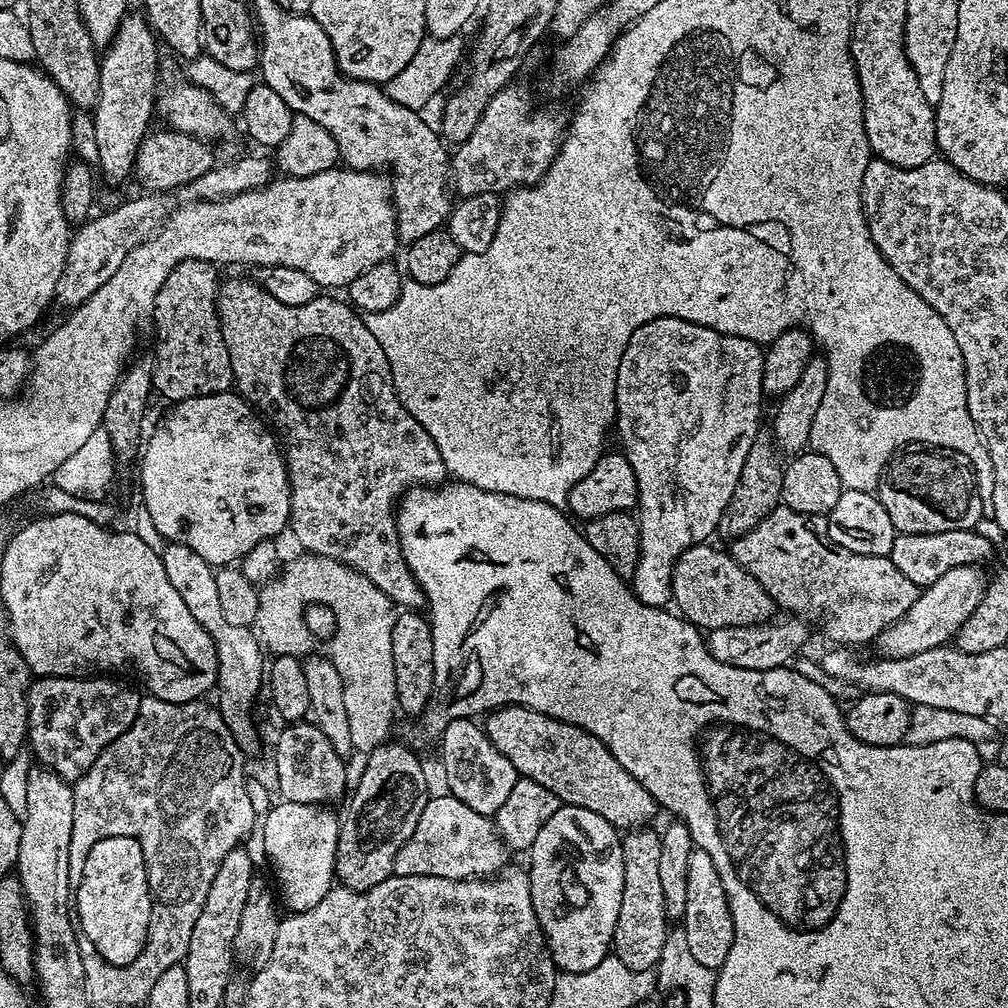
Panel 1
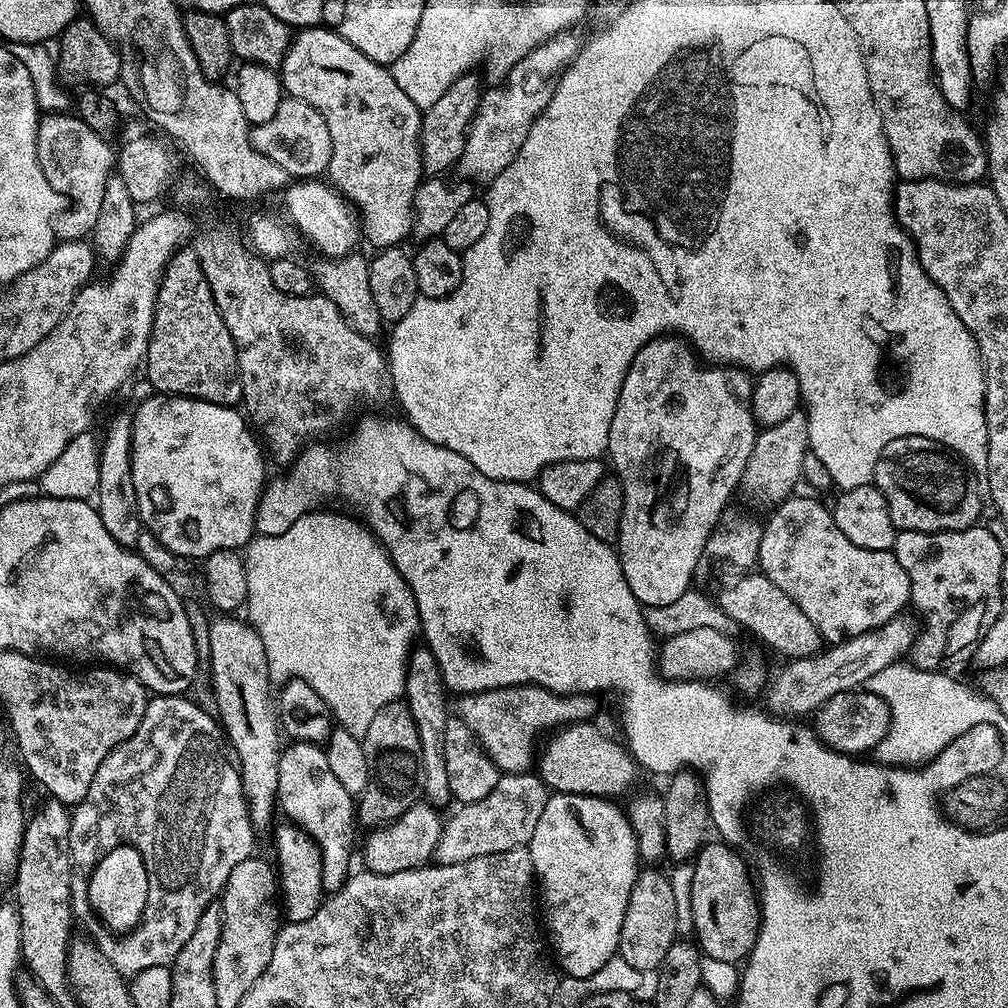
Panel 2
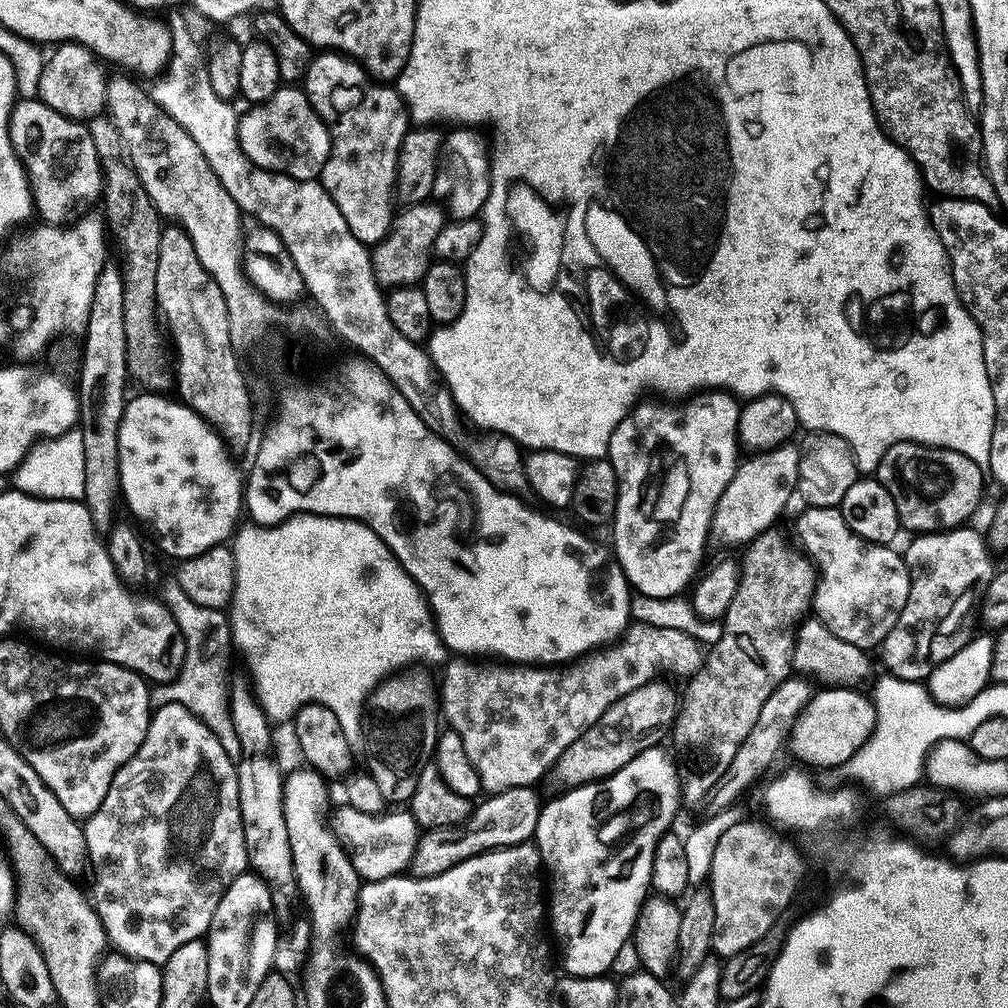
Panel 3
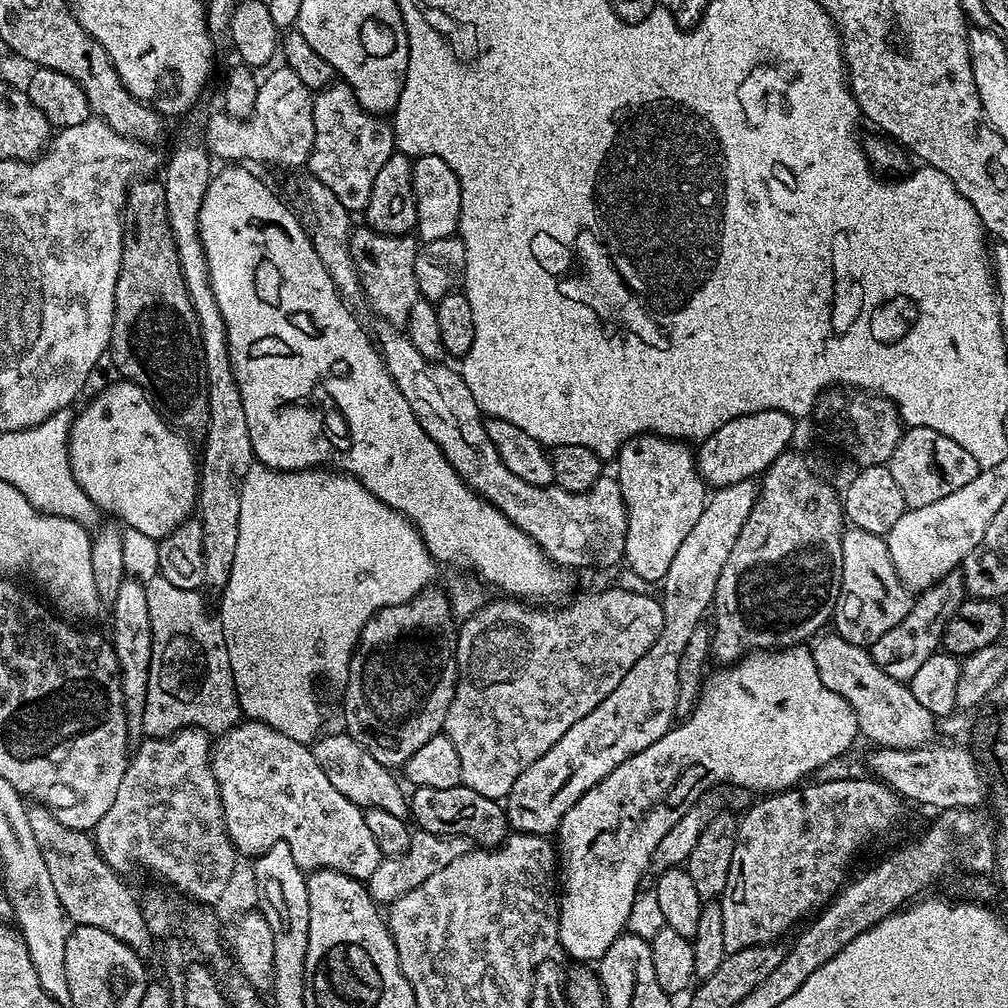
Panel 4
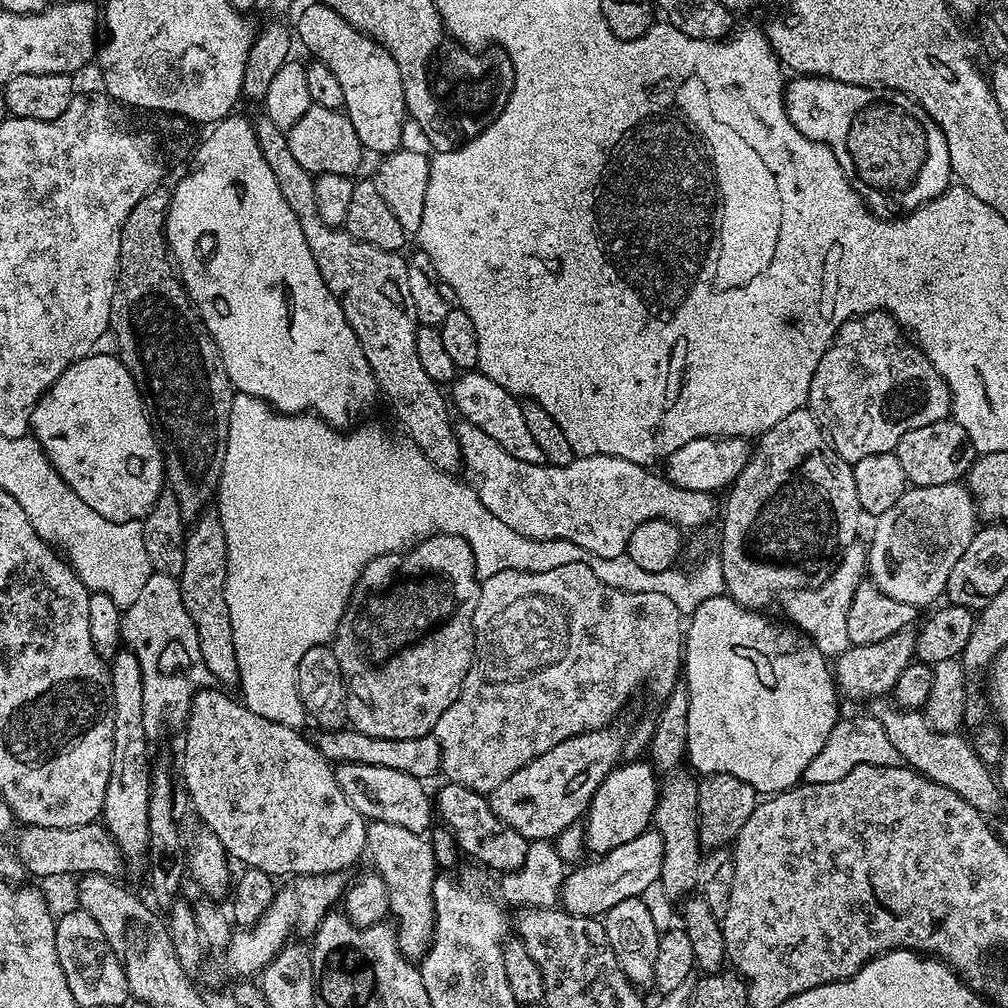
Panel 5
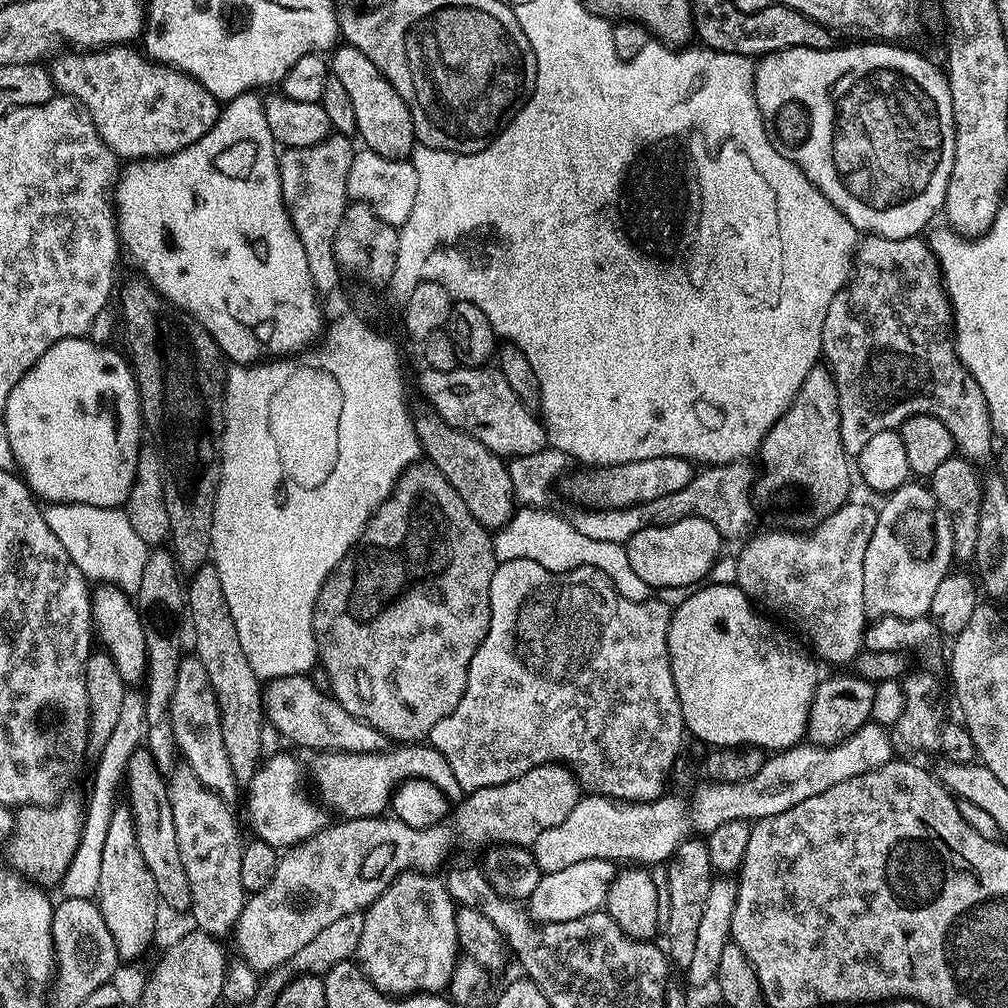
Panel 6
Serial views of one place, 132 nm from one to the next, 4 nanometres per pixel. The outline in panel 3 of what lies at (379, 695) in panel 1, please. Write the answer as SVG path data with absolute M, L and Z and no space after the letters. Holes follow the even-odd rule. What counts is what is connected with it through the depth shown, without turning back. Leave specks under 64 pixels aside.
M293 514L288 517L288 519L283 520L281 524L275 524L269 528L263 528L260 524L254 524L251 522L245 523L244 525L237 527L234 533L234 539L231 541L230 547L232 549L232 557L236 563L236 577L234 578L234 590L232 591L232 603L230 605L230 621L231 621L231 632L232 632L232 643L234 645L235 651L244 659L244 664L248 667L247 675L250 677L250 687L255 693L256 701L260 704L260 708L264 711L265 715L268 716L269 721L277 722L276 720L288 720L291 721L295 717L296 712L302 706L307 704L321 704L326 706L330 710L334 710L334 718L338 718L338 722L342 726L344 731L344 737L346 742L354 750L359 749L365 743L364 739L364 703L368 700L368 695L375 690L377 684L381 680L393 675L406 668L415 662L421 662L423 665L432 666L428 664L437 664L437 666L443 665L445 661L449 659L450 653L447 646L444 644L444 639L440 637L440 631L436 629L436 621L432 618L432 609L428 607L428 597L425 596L424 592L416 583L414 578L408 573L404 567L398 562L398 558L393 554L392 551L386 546L386 542L382 542L382 538L378 534L374 534L374 530L370 530L368 527L362 523L361 520L345 520L342 516L313 516L311 514Z

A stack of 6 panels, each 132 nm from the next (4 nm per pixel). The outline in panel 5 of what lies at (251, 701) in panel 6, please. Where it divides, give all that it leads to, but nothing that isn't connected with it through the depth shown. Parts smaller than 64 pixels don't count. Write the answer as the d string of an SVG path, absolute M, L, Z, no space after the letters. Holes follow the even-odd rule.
M205 510L196 517L194 523L187 529L186 539L184 542L184 565L182 566L182 574L178 577L181 588L182 603L186 608L187 614L190 614L190 619L194 622L194 626L198 630L198 641L202 646L202 660L206 662L206 666L212 674L213 681L220 686L228 686L224 684L232 684L232 686L239 685L240 674L238 672L238 654L234 654L234 630L230 630L230 609L226 606L226 534L222 530L222 522L220 521L220 513L216 510Z

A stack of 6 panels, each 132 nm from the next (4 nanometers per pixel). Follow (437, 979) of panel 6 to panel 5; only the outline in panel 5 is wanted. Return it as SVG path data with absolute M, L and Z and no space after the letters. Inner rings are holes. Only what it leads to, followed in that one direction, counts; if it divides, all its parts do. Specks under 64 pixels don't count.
M373 820L367 829L368 848L376 863L375 871L386 882L388 911L394 921L400 952L412 962L419 961L431 946L436 930L436 907L432 895L438 865L431 839L414 830L406 830L406 826L394 826L394 822Z

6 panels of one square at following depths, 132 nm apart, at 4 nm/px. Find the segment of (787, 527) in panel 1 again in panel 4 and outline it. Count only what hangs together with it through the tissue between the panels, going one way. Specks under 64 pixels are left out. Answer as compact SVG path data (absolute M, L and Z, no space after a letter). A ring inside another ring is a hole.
M849 527L842 538L842 578L834 609L835 635L854 642L854 646L868 648L910 614L913 599L913 593L898 578L898 570L894 570L887 539Z

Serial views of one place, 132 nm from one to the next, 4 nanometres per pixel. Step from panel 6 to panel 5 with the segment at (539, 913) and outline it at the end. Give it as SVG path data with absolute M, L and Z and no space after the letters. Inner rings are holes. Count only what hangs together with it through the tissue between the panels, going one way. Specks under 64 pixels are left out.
M655 830L644 832L630 842L622 842L614 850L592 858L589 864L581 863L567 873L564 885L560 887L560 900L563 911L574 916L603 917L618 902L626 902L626 898L641 897L655 880L660 879L662 870L662 850L664 843L660 833Z

